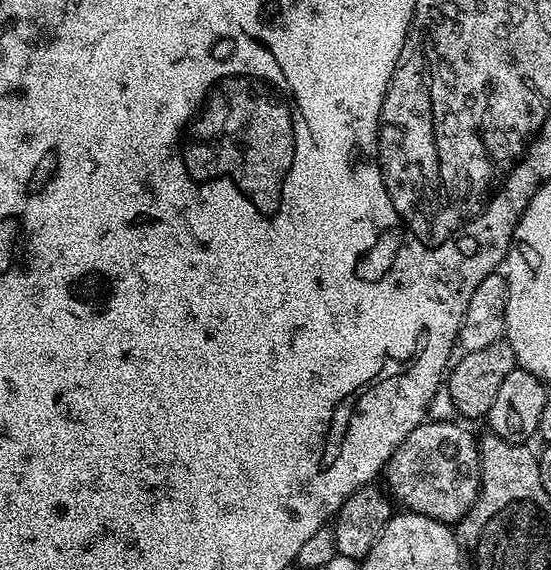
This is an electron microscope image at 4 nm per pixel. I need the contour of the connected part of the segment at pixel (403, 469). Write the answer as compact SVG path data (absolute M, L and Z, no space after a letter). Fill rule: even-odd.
M426 420L413 427L409 435L393 451L385 470L386 492L396 506L409 513L420 513L429 519L437 519L443 525L454 526L471 510L479 494L479 442L476 434L471 434L458 420L437 422Z

